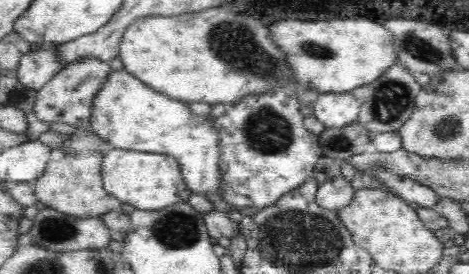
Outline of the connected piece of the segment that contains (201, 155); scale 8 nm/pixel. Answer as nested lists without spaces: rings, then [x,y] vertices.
[[[126,68],[111,70],[90,98],[88,128],[117,149],[172,155],[180,161],[182,176],[192,193],[218,193],[218,136],[210,119],[195,115],[186,103],[155,91]]]

